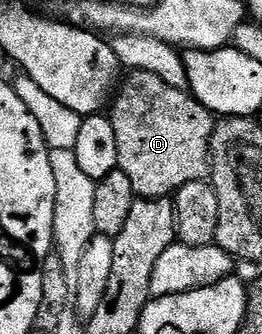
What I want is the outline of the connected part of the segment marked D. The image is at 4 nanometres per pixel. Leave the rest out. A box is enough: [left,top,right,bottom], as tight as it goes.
[110,70,217,200]

